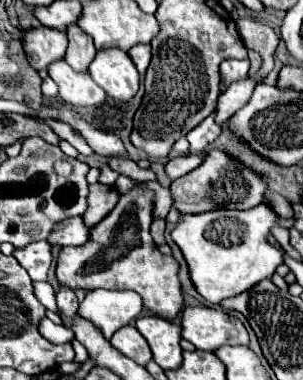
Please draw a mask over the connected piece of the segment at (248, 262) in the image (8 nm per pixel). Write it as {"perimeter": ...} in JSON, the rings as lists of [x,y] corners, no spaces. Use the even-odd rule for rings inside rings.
{"perimeter":[[[258,205],[248,211],[214,209],[198,215],[182,215],[182,221],[172,229],[172,239],[188,263],[194,289],[206,301],[220,303],[272,277],[282,263],[282,253],[266,241],[274,219],[278,219],[278,215],[268,205]]]}

